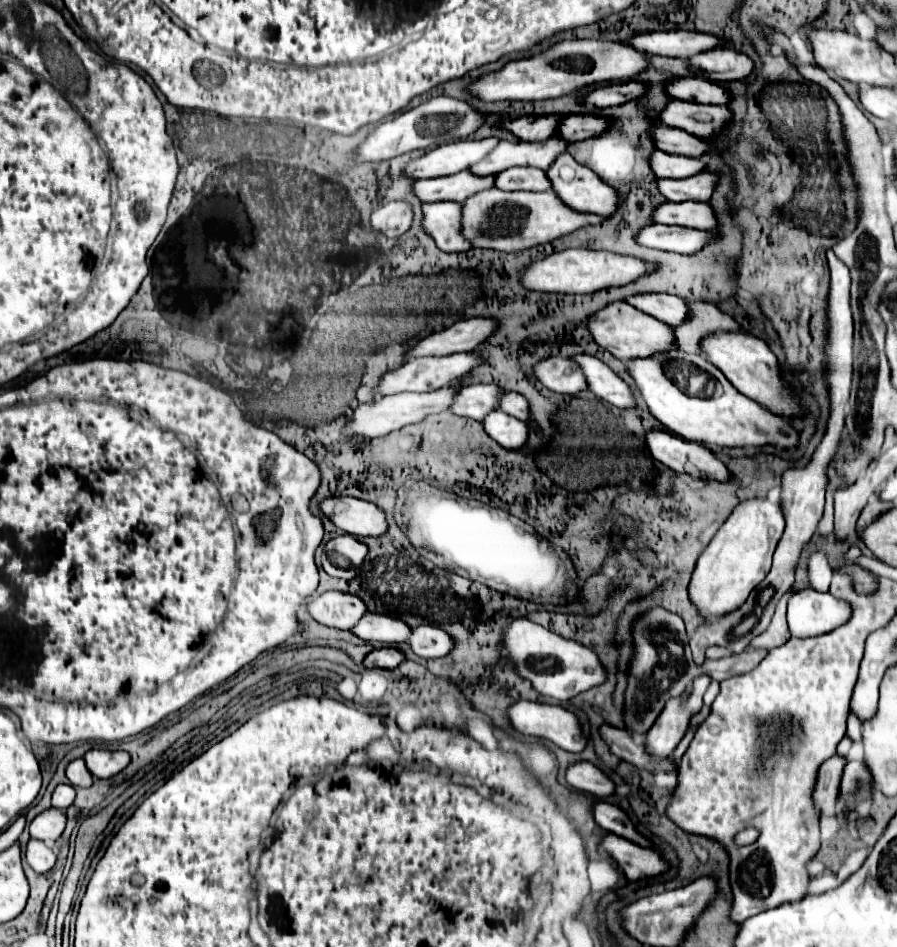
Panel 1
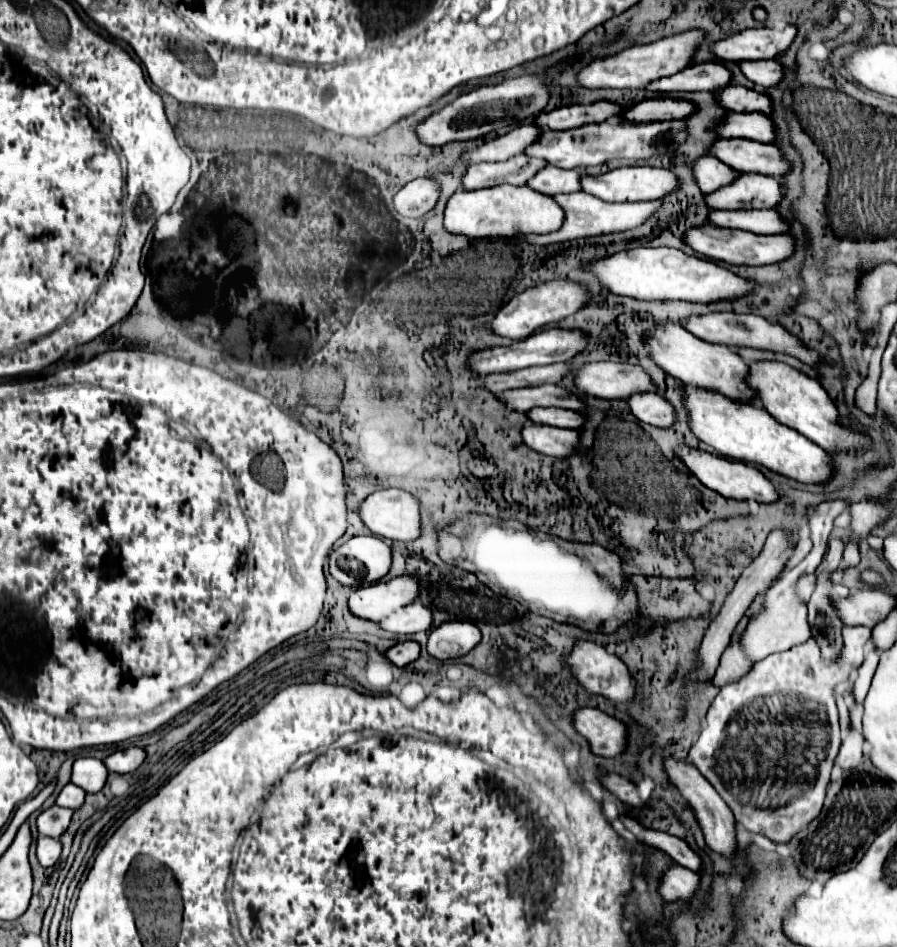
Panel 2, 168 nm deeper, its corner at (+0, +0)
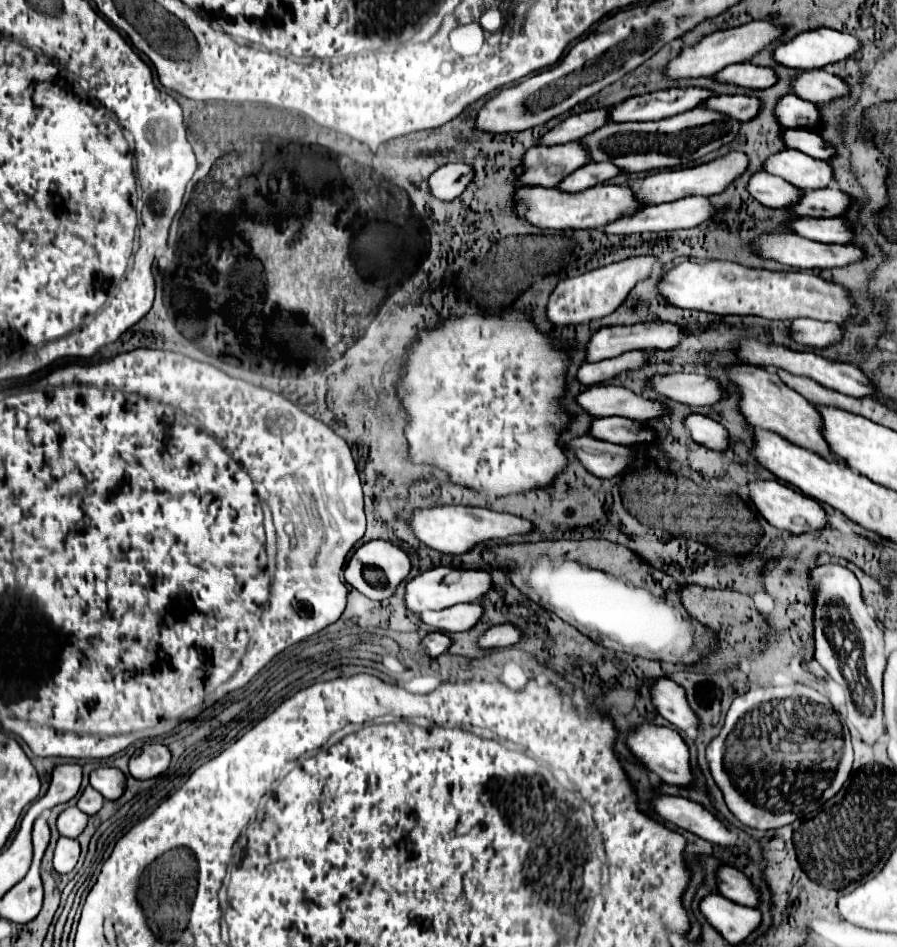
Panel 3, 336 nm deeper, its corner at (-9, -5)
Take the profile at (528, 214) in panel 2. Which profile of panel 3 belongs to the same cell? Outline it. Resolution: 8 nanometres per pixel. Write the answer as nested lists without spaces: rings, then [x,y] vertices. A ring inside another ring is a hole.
[[[599,183],[591,189],[579,191],[579,193],[563,193],[559,189],[545,189],[545,187],[531,187],[519,191],[515,195],[517,201],[517,215],[525,217],[531,225],[537,227],[549,227],[549,229],[591,229],[591,227],[605,227],[621,217],[631,215],[633,211],[639,211],[645,207],[645,203],[639,203],[631,187],[623,185],[605,185]]]

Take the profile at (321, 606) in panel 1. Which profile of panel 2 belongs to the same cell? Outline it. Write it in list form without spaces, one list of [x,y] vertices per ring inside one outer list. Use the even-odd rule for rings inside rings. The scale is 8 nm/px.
[[[402,576],[390,582],[376,582],[370,586],[360,586],[348,594],[348,612],[356,618],[378,622],[386,614],[412,604],[420,584],[416,578]]]

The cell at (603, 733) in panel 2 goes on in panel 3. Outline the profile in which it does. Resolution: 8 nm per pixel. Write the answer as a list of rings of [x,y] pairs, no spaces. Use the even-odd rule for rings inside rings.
[[[647,723],[647,725],[641,725],[637,731],[629,733],[627,745],[635,753],[635,757],[639,757],[641,763],[649,771],[657,773],[665,783],[671,783],[677,787],[689,787],[693,783],[693,773],[689,765],[689,747],[675,729],[657,727],[657,725]]]

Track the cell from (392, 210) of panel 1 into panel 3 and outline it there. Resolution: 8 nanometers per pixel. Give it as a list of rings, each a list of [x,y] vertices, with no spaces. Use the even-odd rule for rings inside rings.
[[[467,163],[443,165],[429,179],[431,193],[437,199],[451,201],[451,199],[455,199],[455,197],[459,197],[463,193],[463,189],[469,185],[473,175],[475,175],[473,167],[467,165]]]

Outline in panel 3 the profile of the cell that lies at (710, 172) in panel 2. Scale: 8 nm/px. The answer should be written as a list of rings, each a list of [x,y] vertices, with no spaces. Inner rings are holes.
[[[757,173],[749,181],[749,193],[763,205],[767,207],[777,207],[777,209],[787,209],[793,207],[801,201],[803,189],[783,181],[777,175],[771,173]]]

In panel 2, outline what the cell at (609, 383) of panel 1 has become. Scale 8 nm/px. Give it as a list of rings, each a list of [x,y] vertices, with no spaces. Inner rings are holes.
[[[656,392],[630,394],[626,398],[626,404],[640,422],[646,422],[658,428],[668,428],[674,422],[674,408]]]

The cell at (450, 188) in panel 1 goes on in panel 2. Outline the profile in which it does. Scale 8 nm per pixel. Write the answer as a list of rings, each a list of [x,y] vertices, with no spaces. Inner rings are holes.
[[[518,154],[506,162],[470,166],[460,178],[460,190],[478,190],[478,188],[490,188],[508,182],[516,186],[524,186],[526,180],[532,178],[542,166],[546,164],[534,158],[526,158],[524,154]]]

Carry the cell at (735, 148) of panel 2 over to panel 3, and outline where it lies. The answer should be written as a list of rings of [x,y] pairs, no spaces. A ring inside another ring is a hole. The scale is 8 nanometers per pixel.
[[[785,149],[769,157],[765,163],[765,171],[775,173],[781,179],[805,191],[825,189],[835,181],[833,167],[827,161],[813,159],[795,149]]]

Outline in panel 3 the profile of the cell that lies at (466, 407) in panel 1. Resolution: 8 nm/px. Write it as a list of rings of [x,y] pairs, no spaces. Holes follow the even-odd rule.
[[[593,385],[577,397],[577,403],[595,417],[619,415],[647,421],[667,415],[667,407],[661,401],[645,399],[631,389],[615,385]]]

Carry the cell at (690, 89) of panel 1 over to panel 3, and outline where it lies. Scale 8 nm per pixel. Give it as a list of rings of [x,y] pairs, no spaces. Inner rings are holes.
[[[785,95],[777,105],[777,117],[783,127],[791,129],[815,129],[821,121],[821,113],[815,103],[803,101],[797,95]]]

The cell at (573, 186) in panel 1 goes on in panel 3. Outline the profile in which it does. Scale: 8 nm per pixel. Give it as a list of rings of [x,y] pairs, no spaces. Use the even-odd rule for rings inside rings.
[[[731,151],[715,161],[697,165],[697,167],[689,167],[689,169],[677,169],[677,171],[661,171],[655,173],[647,179],[639,179],[639,181],[629,181],[627,185],[635,191],[635,195],[649,205],[659,205],[665,201],[677,201],[683,197],[691,197],[691,195],[703,195],[703,197],[711,197],[717,193],[723,193],[735,179],[739,179],[749,167],[749,157],[741,151]]]

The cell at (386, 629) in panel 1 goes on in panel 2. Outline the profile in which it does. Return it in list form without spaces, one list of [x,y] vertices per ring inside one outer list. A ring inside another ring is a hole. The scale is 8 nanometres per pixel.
[[[414,602],[382,618],[378,626],[392,634],[416,634],[432,626],[432,614],[430,610],[426,610],[426,606],[422,606],[420,602]]]

